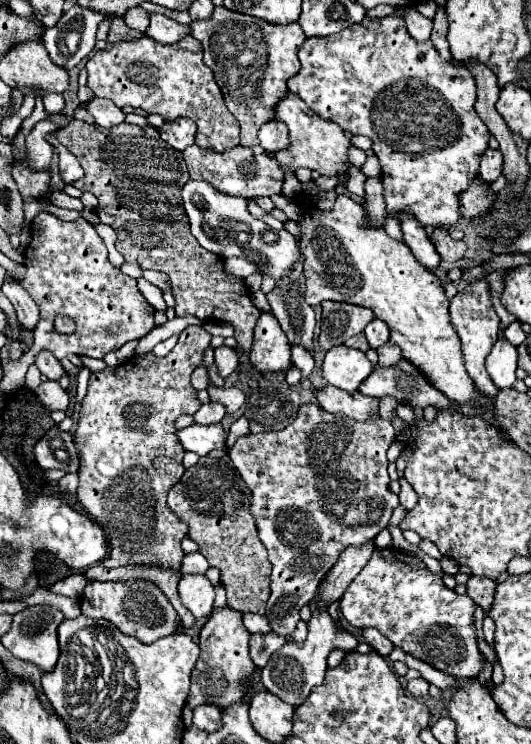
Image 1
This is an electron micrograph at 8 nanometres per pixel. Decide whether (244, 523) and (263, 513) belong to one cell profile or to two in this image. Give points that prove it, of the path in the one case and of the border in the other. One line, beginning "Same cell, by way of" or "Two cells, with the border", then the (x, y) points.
Two cells, with the border (234, 467), (242, 477), (247, 489), (251, 492), (250, 512), (254, 517), (258, 536), (262, 544), (264, 544), (268, 558), (272, 563), (271, 571)

